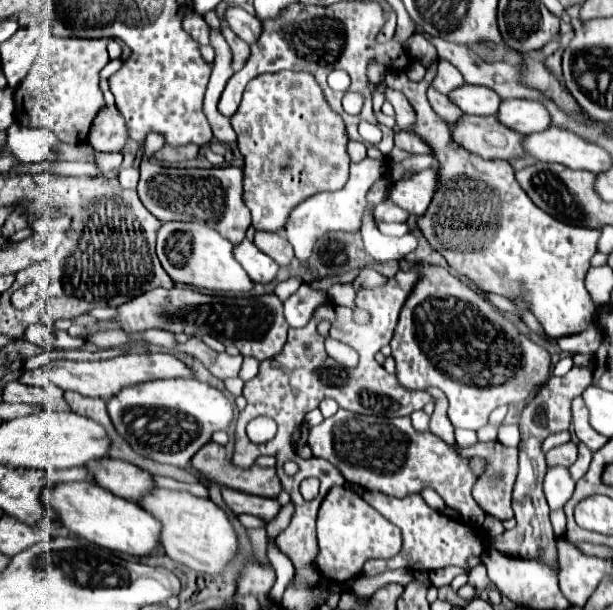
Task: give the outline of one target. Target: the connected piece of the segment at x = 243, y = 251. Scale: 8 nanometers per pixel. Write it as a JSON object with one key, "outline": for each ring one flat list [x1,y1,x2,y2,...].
{"outline":[[247,239,235,247,235,257,241,263,241,267,249,273,249,277,255,283,261,285,269,285,277,279,279,273,279,265,275,265,265,253,261,253,253,243,249,243]]}

